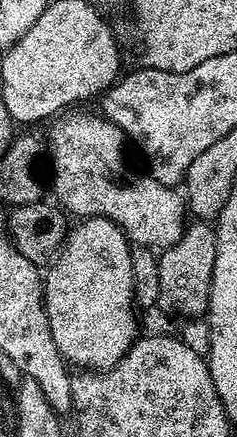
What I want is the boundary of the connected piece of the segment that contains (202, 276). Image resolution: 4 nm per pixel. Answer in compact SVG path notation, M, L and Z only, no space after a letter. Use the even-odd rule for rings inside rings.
M192 220L181 239L158 254L160 269L160 306L180 313L183 319L199 319L206 314L211 298L211 280L215 266L215 231L208 222Z

